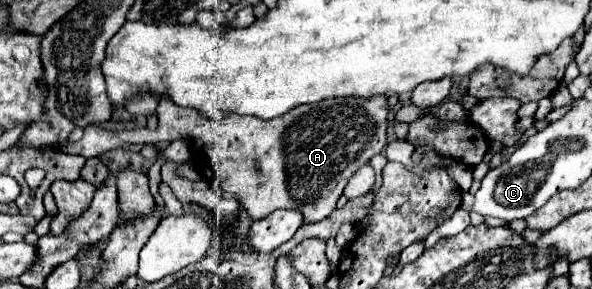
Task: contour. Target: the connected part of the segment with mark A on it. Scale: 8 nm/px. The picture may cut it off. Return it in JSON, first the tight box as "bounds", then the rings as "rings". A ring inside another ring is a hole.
{"bounds":[59,98,387,222],"rings":[[[161,98],[167,106],[157,108],[157,130],[137,128],[131,132],[111,132],[103,126],[89,126],[77,144],[59,144],[59,151],[81,154],[85,158],[101,158],[105,152],[119,150],[125,144],[163,144],[177,138],[191,142],[207,154],[209,166],[215,170],[217,186],[237,196],[253,220],[261,220],[279,208],[293,208],[307,214],[307,222],[327,218],[335,206],[347,180],[365,166],[375,154],[387,146],[387,98],[331,98],[315,106],[299,106],[283,118],[261,120],[255,116],[231,114],[221,122],[207,122],[195,110],[179,110],[169,98]]]}

